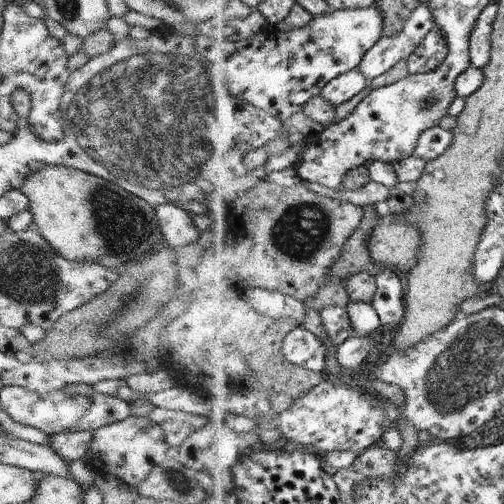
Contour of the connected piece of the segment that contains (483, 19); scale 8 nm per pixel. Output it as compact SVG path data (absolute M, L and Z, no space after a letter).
M491 2L481 12L477 24L474 24L470 36L470 64L476 68L484 68L490 60L490 36L493 34L494 20L497 18L498 5Z

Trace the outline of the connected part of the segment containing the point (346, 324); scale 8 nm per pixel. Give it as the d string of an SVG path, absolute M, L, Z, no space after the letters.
M328 306L322 311L322 321L327 339L336 348L354 337L352 318L346 306Z

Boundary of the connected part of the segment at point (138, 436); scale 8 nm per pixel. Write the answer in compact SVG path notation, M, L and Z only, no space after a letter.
M129 415L124 420L101 426L92 434L94 438L80 460L88 464L96 474L112 474L128 488L136 488L148 478L154 466L168 459L166 451L170 446L165 439L165 430L156 422L152 422L149 416Z

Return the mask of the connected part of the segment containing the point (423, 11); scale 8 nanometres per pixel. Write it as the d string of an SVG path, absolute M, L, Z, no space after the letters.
M430 3L421 4L412 14L412 18L406 22L404 30L390 38L382 37L382 40L366 54L358 70L371 84L372 80L380 78L402 60L408 60L435 28L436 20L434 20L434 12L430 10Z

